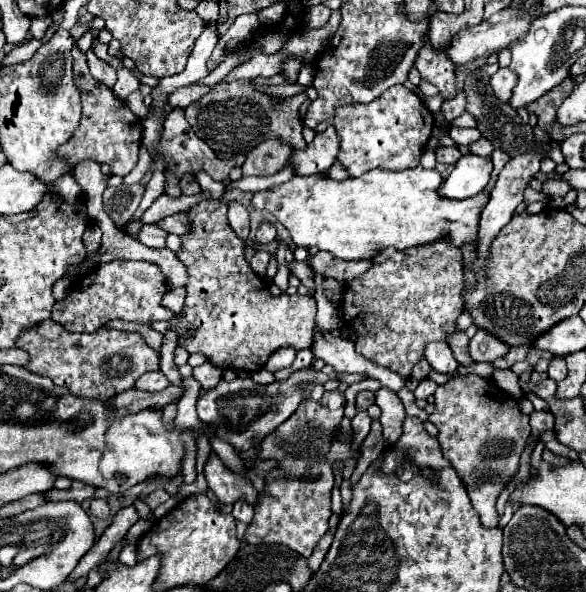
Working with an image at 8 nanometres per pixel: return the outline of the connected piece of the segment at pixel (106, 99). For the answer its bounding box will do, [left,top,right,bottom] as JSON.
[60,44,142,176]

